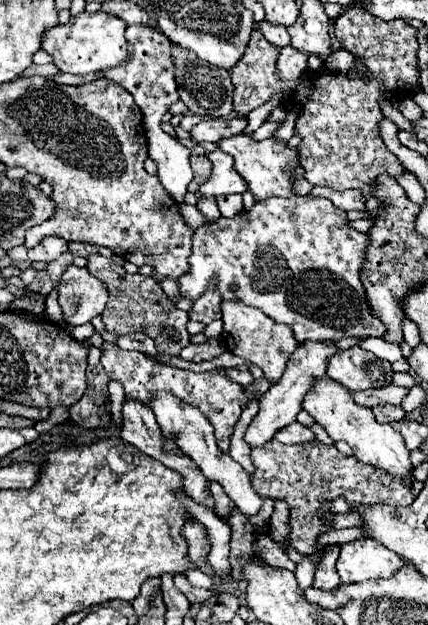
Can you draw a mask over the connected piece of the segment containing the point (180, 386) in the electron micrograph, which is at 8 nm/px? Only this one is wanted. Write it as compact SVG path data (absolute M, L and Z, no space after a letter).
M104 341L100 363L106 369L110 381L122 383L126 399L130 399L130 401L138 401L138 403L150 407L150 403L152 403L152 399L158 391L170 391L172 395L186 401L188 405L198 407L214 427L218 449L228 453L234 423L238 421L242 409L248 405L248 399L244 395L244 387L230 381L224 367L204 371L204 373L196 373L196 371L190 371L190 369L180 369L180 367L174 367L174 365L160 363L160 361L140 353L140 351L120 349L116 343L108 343L108 341Z

